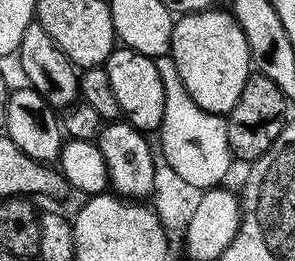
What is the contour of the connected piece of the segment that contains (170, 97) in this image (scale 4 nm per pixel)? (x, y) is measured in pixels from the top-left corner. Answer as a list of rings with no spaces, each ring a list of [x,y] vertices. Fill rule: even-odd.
[[[172,56],[158,58],[156,63],[165,89],[159,150],[165,154],[167,164],[196,188],[206,191],[220,187],[224,183],[221,181],[229,174],[229,165],[234,165],[235,162],[227,140],[226,119],[220,114],[212,114],[199,108],[199,104],[191,100],[187,88],[183,88],[179,80],[179,72]]]

